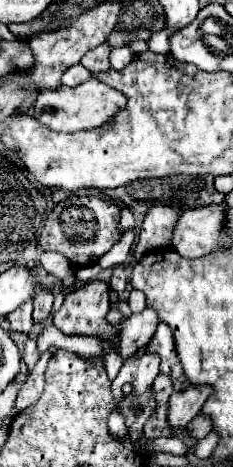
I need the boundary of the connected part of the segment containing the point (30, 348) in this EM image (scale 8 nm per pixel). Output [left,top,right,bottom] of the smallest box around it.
[23,338,39,370]

